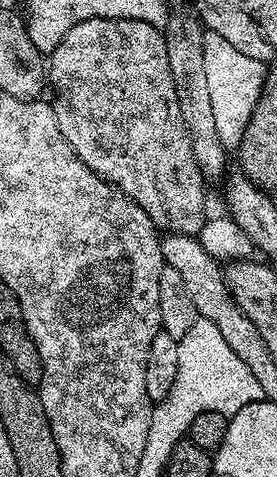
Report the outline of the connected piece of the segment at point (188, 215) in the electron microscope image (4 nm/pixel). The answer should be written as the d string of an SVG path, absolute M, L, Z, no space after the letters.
M93 18L76 24L48 55L48 86L54 89L52 105L64 140L92 172L144 208L159 231L195 236L200 232L208 217L207 183L192 156L192 144L176 100L172 68L168 68L166 35L157 25L131 18Z

